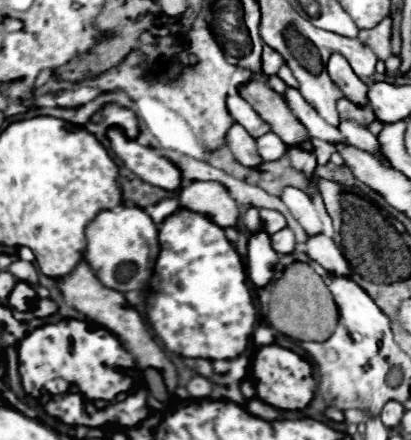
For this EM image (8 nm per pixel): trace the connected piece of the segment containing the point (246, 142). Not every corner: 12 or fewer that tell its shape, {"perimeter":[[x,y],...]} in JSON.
{"perimeter":[[234,123],[226,135],[232,155],[246,167],[262,163],[254,137]]}

